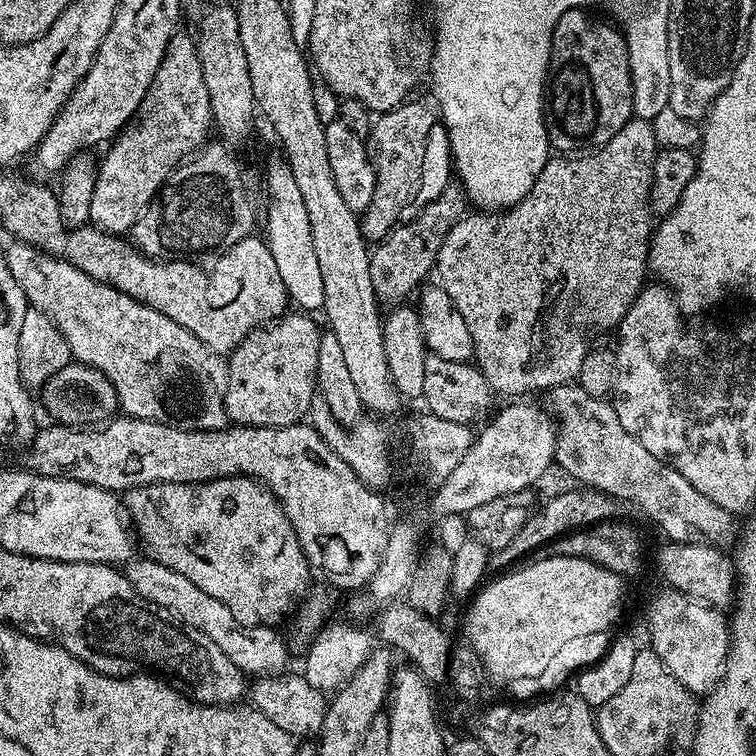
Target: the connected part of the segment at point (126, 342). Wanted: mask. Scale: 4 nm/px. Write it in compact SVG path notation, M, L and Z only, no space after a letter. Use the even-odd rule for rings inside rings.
M17 240L10 243L4 255L11 276L22 286L29 305L41 314L46 314L63 334L75 361L98 369L105 377L114 372L134 372L136 380L142 380L140 390L144 390L148 398L148 420L175 424L189 431L217 431L227 427L225 394L229 385L229 370L223 357L217 356L194 334L190 334L172 318L167 318L161 311L130 298L117 288L90 278L63 257L52 256L40 248Z

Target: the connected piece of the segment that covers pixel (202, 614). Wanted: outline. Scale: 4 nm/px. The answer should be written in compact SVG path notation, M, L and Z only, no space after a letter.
M136 558L127 565L126 575L128 581L136 587L137 594L175 618L185 629L206 634L206 638L210 638L210 642L214 642L214 646L218 646L218 650L222 650L222 654L226 654L226 658L230 658L230 662L234 662L234 666L238 666L241 672L249 677L275 677L287 669L284 667L288 664L288 648L284 645L283 638L276 633L279 631L275 627L267 624L242 626L234 618L234 614L230 614L230 610L226 606L222 606L222 602L218 602L218 598L210 598L210 594L206 594L206 590L198 590L198 586L194 586L194 582L190 582L190 578L186 578L186 574L178 574L178 570L170 570L170 566L162 566L157 560L151 558L145 558L145 560Z

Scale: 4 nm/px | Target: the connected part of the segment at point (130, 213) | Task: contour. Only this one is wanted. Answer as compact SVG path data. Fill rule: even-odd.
M177 34L168 43L168 53L158 66L156 80L152 84L146 106L141 107L138 119L129 123L111 141L112 149L105 154L104 161L99 161L93 201L90 202L89 221L95 227L113 234L123 233L123 228L124 231L131 230L143 212L151 207L159 196L173 168L205 145L210 136L208 128L210 132L213 124L210 94L206 90L202 62L196 53L195 39L191 35Z

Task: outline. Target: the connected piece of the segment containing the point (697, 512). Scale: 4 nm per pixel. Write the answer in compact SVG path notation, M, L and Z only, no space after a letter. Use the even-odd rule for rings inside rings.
M569 382L547 389L547 411L556 426L555 463L577 483L597 488L616 499L638 506L658 523L665 539L675 544L726 546L738 536L735 517L710 502L678 470L655 458L619 421L609 401L590 398L579 383Z

